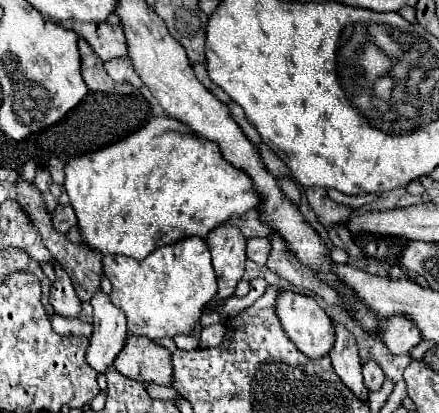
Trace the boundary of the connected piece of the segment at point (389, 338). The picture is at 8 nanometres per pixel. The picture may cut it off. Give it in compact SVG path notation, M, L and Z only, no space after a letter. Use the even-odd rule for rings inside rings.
M395 315L393 319L383 319L381 341L389 347L391 353L405 355L421 343L421 333L417 329L413 329L413 323L409 323L409 319L405 319L405 315L401 315L401 317Z

